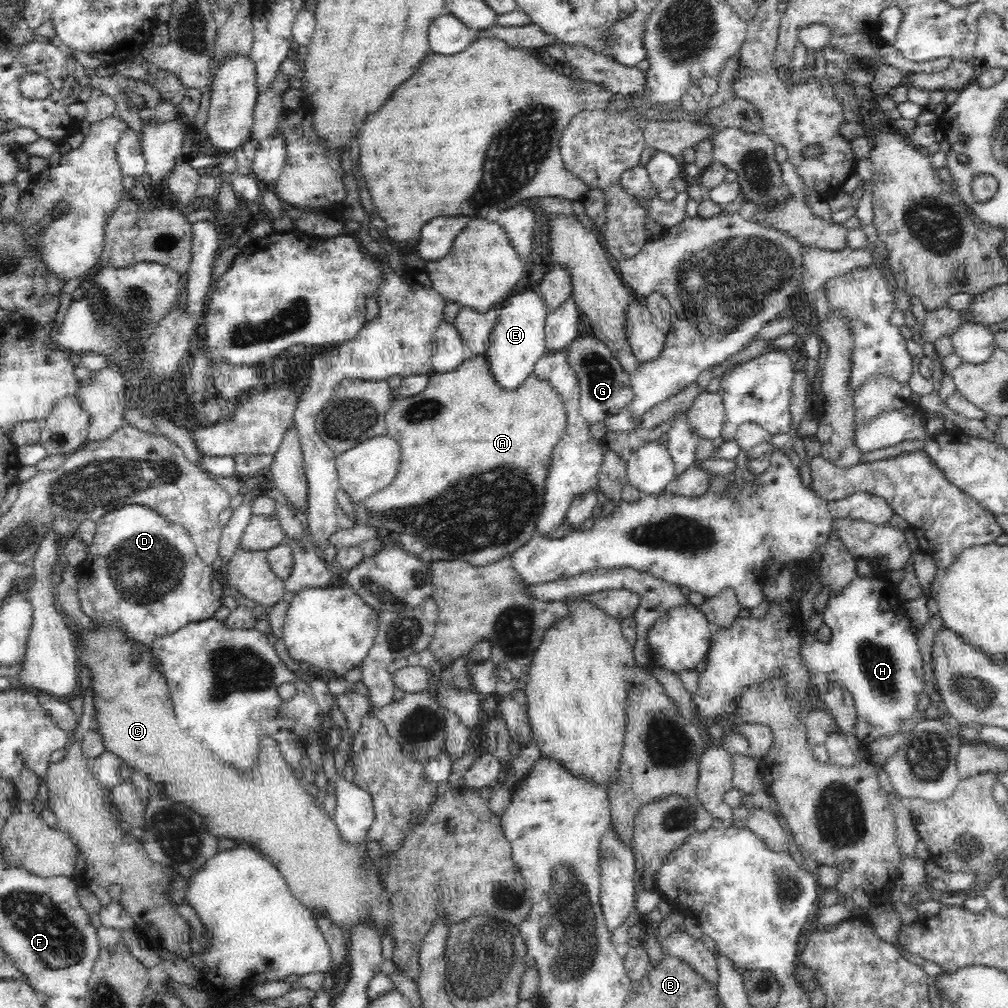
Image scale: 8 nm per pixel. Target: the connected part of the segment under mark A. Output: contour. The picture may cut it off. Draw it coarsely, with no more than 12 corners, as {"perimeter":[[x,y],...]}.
{"perimeter":[[484,354],[385,414],[355,523],[486,566],[537,530],[560,395]]}

